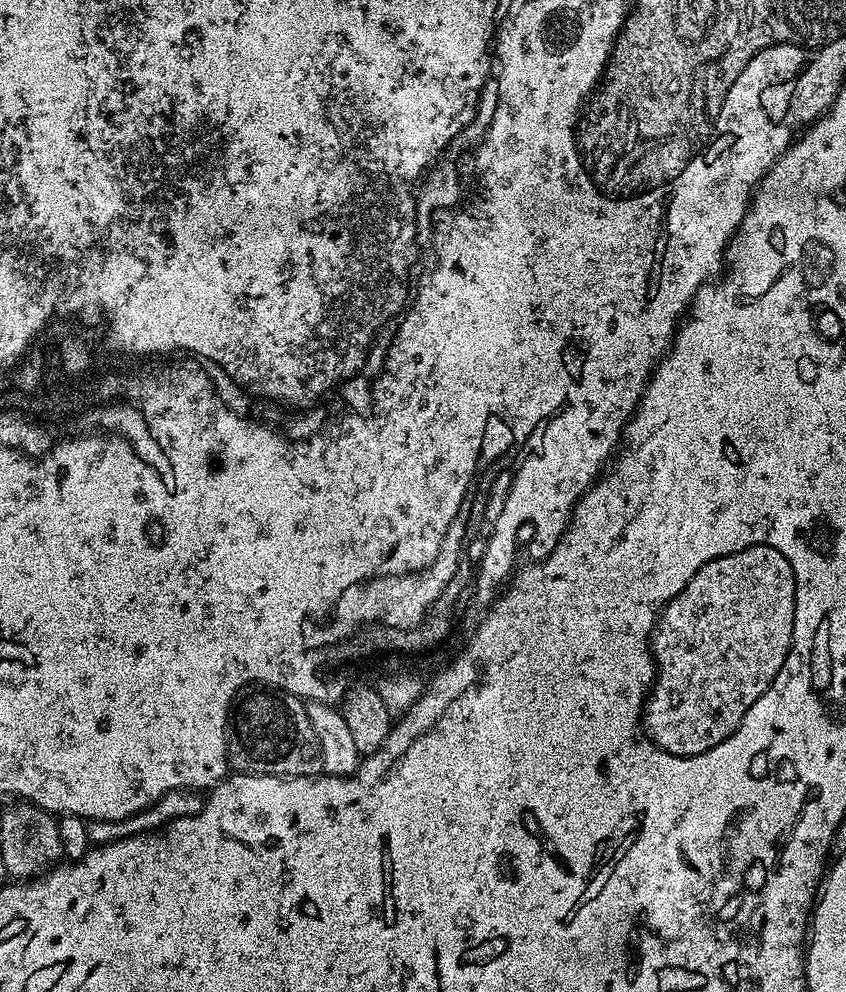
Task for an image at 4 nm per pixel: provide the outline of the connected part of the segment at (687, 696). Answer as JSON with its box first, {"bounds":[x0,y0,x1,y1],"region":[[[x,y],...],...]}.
{"bounds":[642,544,796,756],"region":[[[755,544],[741,552],[719,556],[713,560],[708,560],[686,582],[686,586],[672,601],[667,604],[656,618],[656,627],[653,628],[650,637],[650,647],[652,658],[656,661],[656,678],[652,682],[652,687],[645,699],[642,715],[644,715],[644,725],[642,731],[653,744],[657,744],[662,750],[666,750],[675,756],[697,756],[703,752],[709,752],[714,746],[726,742],[730,734],[738,730],[746,710],[766,694],[766,690],[774,682],[774,678],[782,670],[786,662],[788,652],[792,649],[792,639],[794,638],[794,610],[796,609],[796,579],[792,564],[781,552],[774,550],[765,544]]]}

